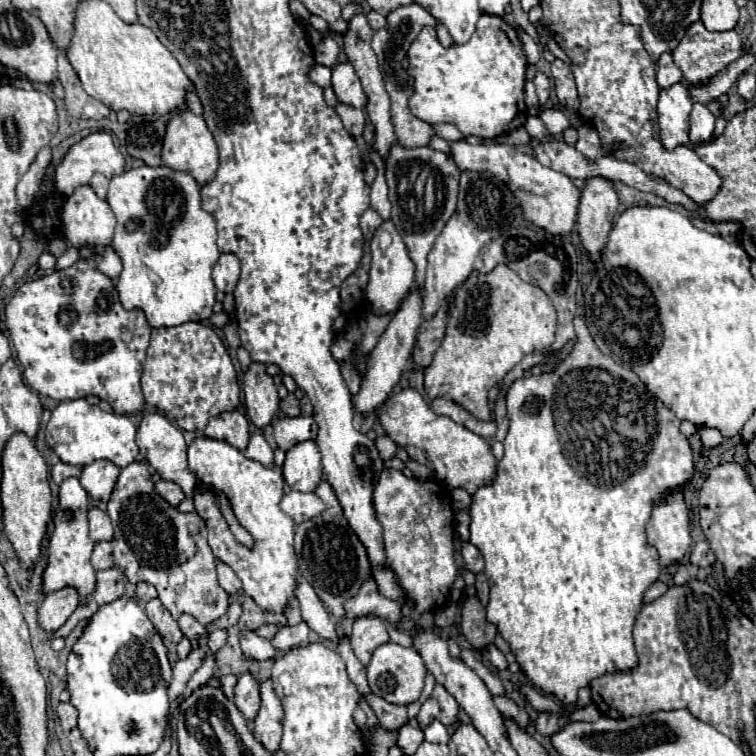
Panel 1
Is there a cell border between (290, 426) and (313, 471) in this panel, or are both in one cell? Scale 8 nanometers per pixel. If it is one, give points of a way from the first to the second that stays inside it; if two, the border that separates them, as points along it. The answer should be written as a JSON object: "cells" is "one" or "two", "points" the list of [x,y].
{"cells":"two","points":[[286,452],[289,451],[291,447],[297,445],[297,443],[315,440]]}

